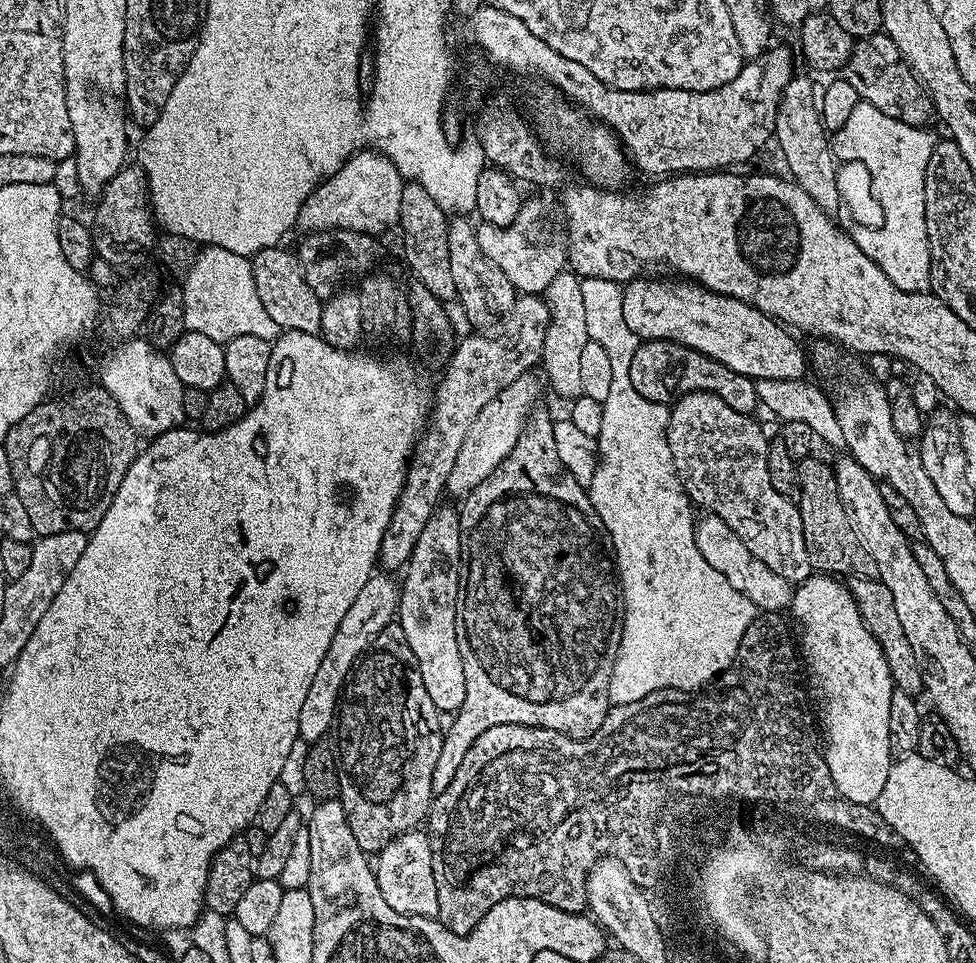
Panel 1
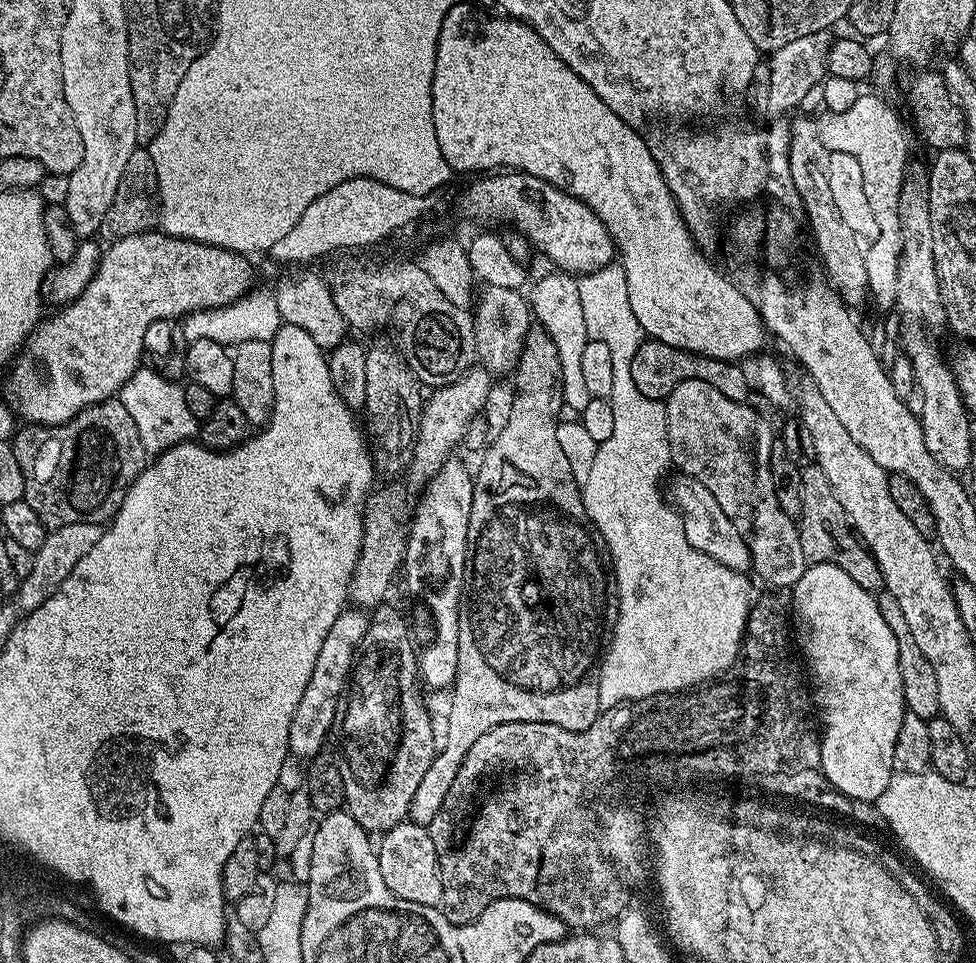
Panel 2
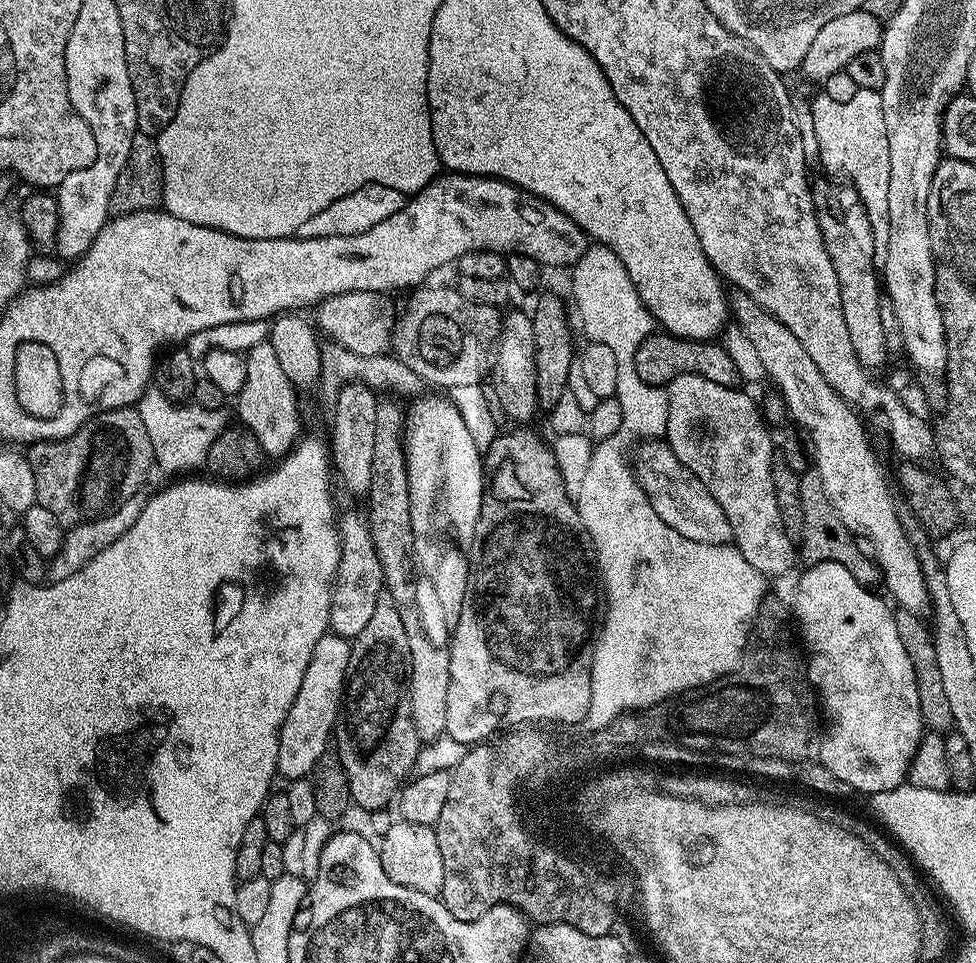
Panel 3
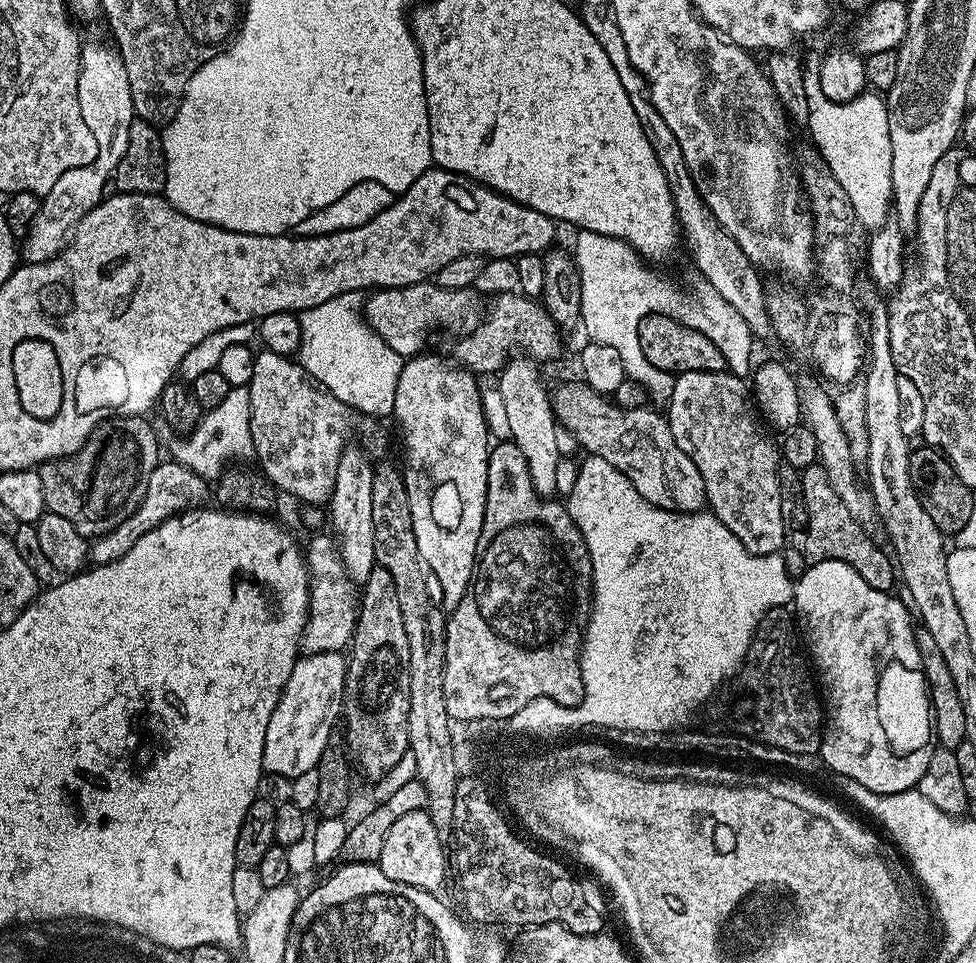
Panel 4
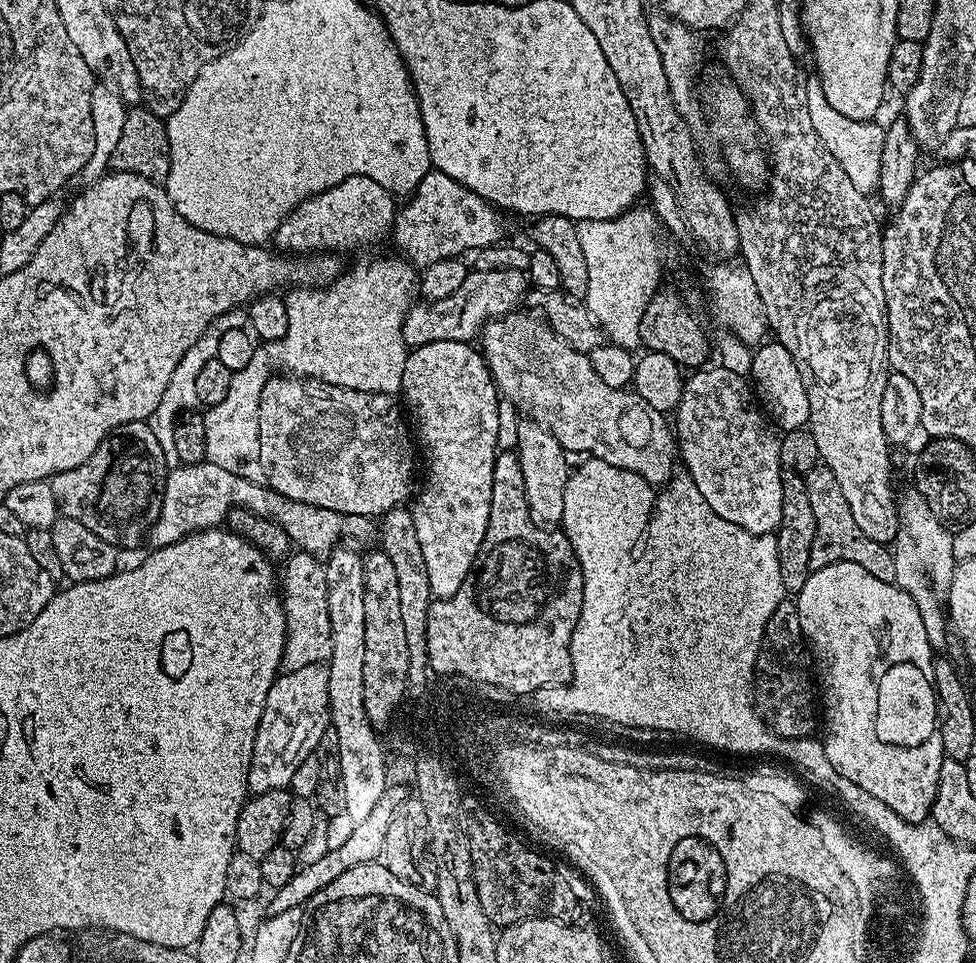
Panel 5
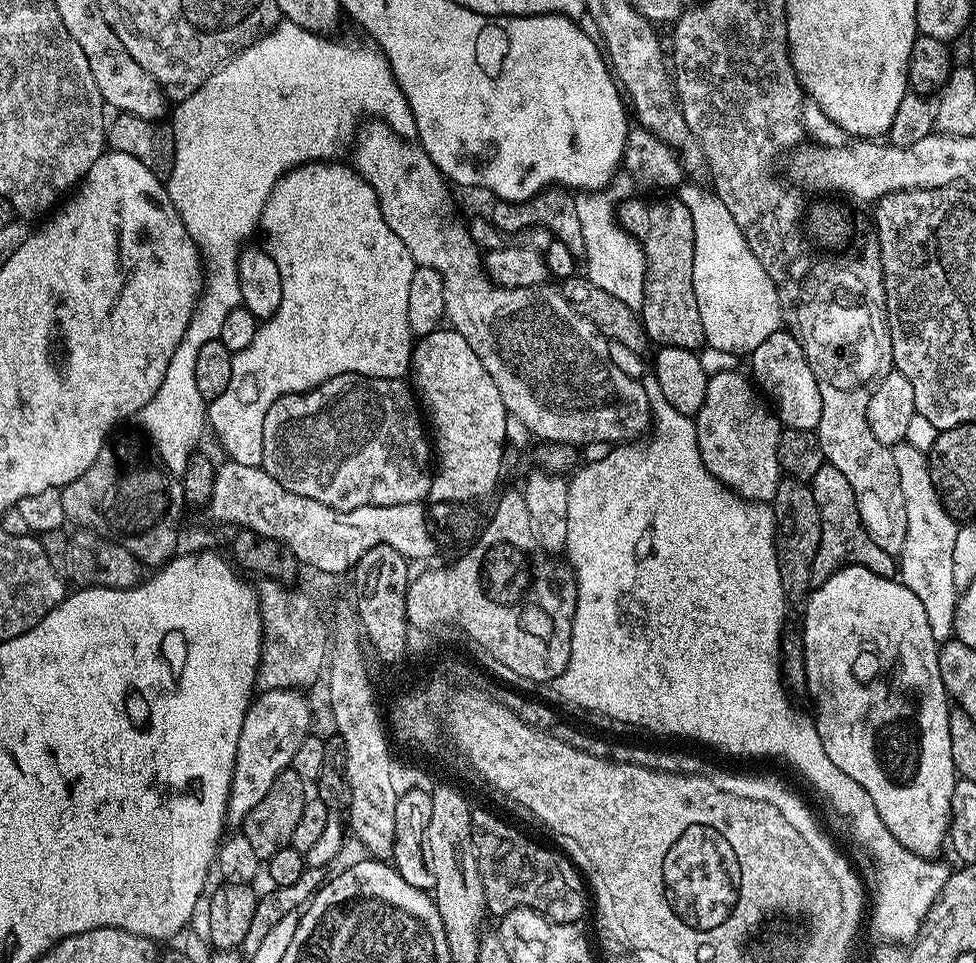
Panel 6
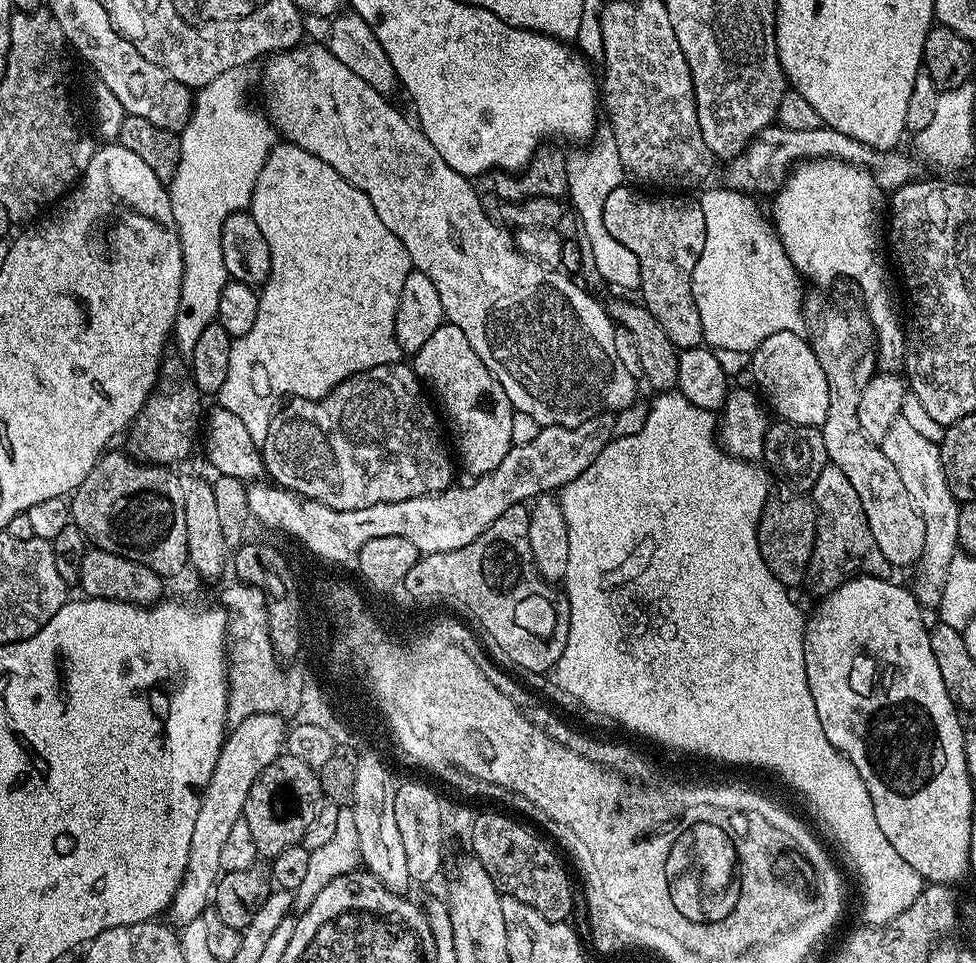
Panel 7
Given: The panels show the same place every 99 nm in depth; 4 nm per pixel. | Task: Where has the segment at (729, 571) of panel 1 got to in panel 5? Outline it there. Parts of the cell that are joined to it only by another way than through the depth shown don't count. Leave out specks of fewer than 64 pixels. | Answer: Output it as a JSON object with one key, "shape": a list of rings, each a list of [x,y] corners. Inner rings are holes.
{"shape":[[[513,310],[507,312],[502,318],[488,321],[484,325],[478,336],[478,344],[482,349],[482,355],[485,362],[488,363],[488,369],[492,375],[492,381],[496,383],[496,390],[500,393],[505,401],[508,400],[516,408],[521,408],[523,415],[530,420],[536,420],[543,428],[550,430],[550,434],[554,434],[554,438],[558,438],[558,442],[564,447],[565,451],[586,451],[593,460],[601,460],[602,462],[610,462],[610,466],[618,466],[625,468],[631,472],[637,472],[641,481],[650,482],[653,486],[664,486],[673,479],[674,473],[678,468],[678,444],[674,439],[673,429],[666,421],[665,413],[659,412],[650,404],[644,401],[635,390],[628,388],[615,388],[614,386],[606,386],[606,382],[602,382],[602,378],[598,378],[598,374],[592,365],[592,357],[587,352],[577,352],[574,346],[570,346],[570,342],[566,342],[556,329],[544,319],[543,315],[537,314],[532,310]]]}

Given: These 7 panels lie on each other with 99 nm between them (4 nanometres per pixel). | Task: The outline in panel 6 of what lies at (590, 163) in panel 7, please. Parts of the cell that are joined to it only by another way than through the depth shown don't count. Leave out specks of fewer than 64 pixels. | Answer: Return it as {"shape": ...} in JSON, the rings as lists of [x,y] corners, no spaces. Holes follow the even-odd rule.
{"shape":[[[616,186],[598,192],[589,192],[577,199],[578,222],[582,222],[584,239],[583,263],[588,263],[586,275],[606,294],[612,294],[628,308],[636,310],[644,302],[644,275],[646,262],[638,241],[618,223],[618,201],[621,199]]]}

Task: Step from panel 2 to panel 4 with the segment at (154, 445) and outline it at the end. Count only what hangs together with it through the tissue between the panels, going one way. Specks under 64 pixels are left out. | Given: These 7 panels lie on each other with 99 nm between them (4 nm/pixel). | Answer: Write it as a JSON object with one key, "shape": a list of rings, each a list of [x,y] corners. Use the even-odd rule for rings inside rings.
{"shape":[[[231,387],[226,400],[219,403],[217,409],[205,411],[203,418],[198,422],[198,426],[193,432],[181,435],[172,444],[171,459],[176,463],[186,466],[194,474],[203,477],[209,482],[215,481],[230,462],[244,462],[244,459],[253,455],[252,439],[250,438],[250,394],[247,387]]]}

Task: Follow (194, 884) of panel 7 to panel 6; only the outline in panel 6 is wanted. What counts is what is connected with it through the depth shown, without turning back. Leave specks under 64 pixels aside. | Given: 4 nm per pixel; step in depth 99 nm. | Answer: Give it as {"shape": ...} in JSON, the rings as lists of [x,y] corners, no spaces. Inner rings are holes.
{"shape":[[[294,688],[261,691],[249,704],[242,722],[242,734],[238,734],[238,750],[228,798],[229,825],[243,825],[246,814],[250,814],[250,810],[266,798],[270,786],[274,786],[274,778],[291,769],[294,754],[310,735],[311,722],[307,695]]]}

